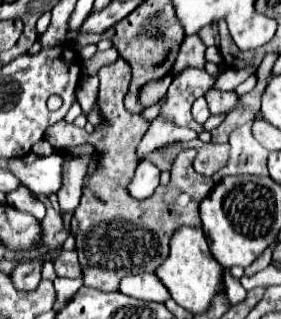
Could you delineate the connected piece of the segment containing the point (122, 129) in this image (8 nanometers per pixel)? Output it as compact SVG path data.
M117 59L113 65L99 69L99 103L101 113L107 121L105 129L95 129L95 133L85 133L85 129L73 123L57 121L45 131L45 139L59 149L59 145L81 145L93 143L95 151L101 153L99 169L93 175L89 187L83 191L81 203L71 219L71 235L77 241L77 255L83 269L83 283L101 291L119 291L119 281L127 275L137 275L141 269L153 273L169 255L169 241L177 227L201 227L199 205L211 193L213 179L193 171L191 163L197 155L195 149L185 149L171 171L171 181L143 201L135 201L127 195L125 187L133 177L138 161L135 147L145 135L149 121L139 115L131 115L123 107L123 99L131 83L131 67L125 59Z

